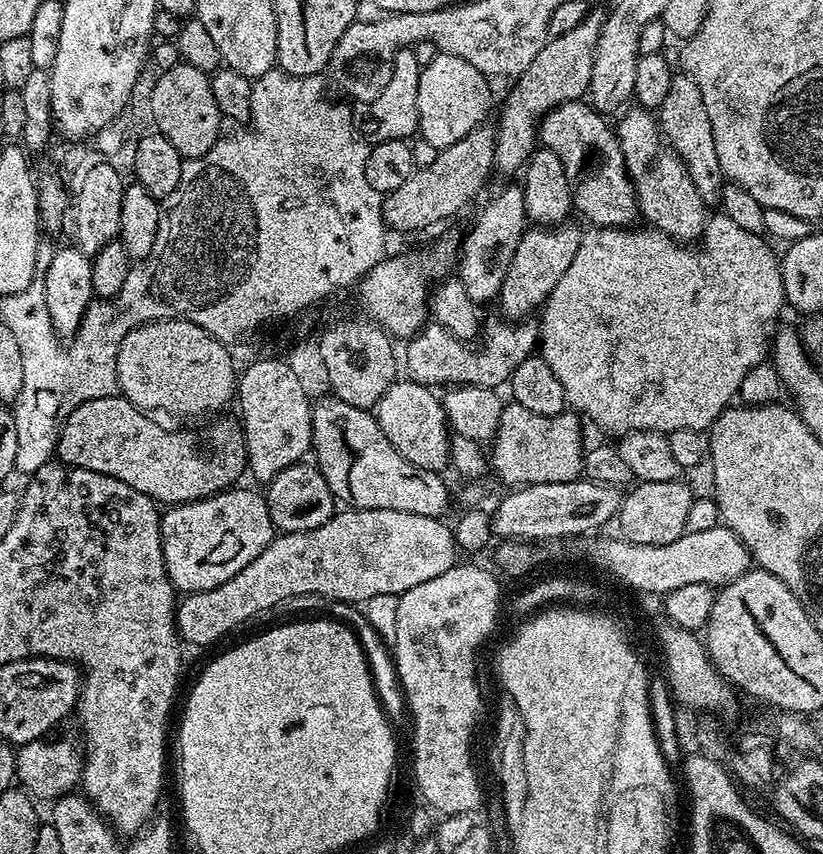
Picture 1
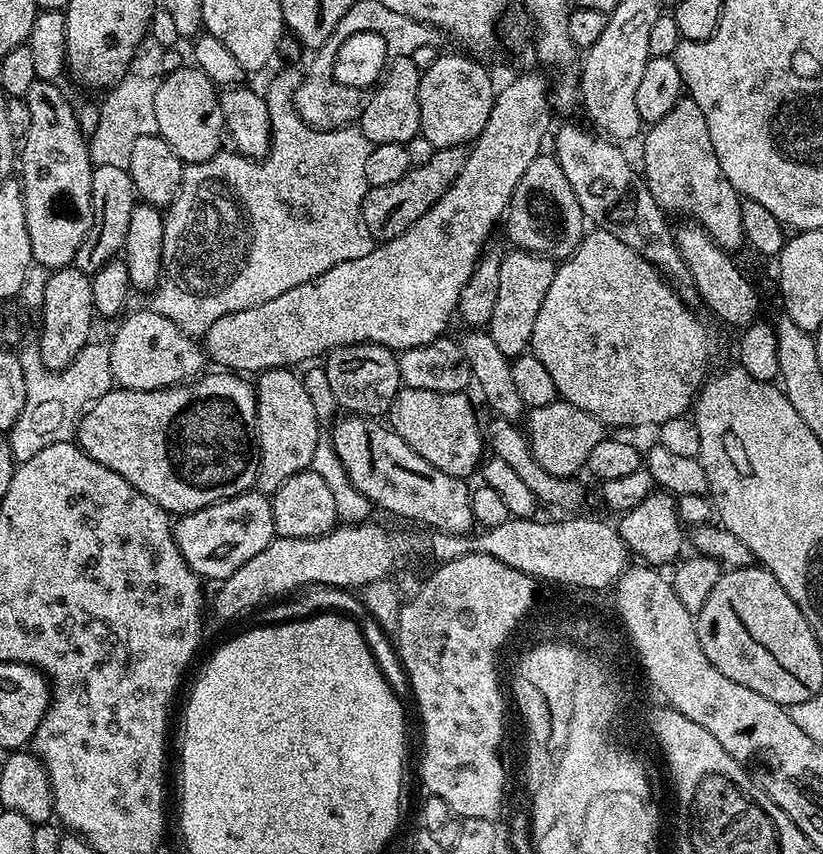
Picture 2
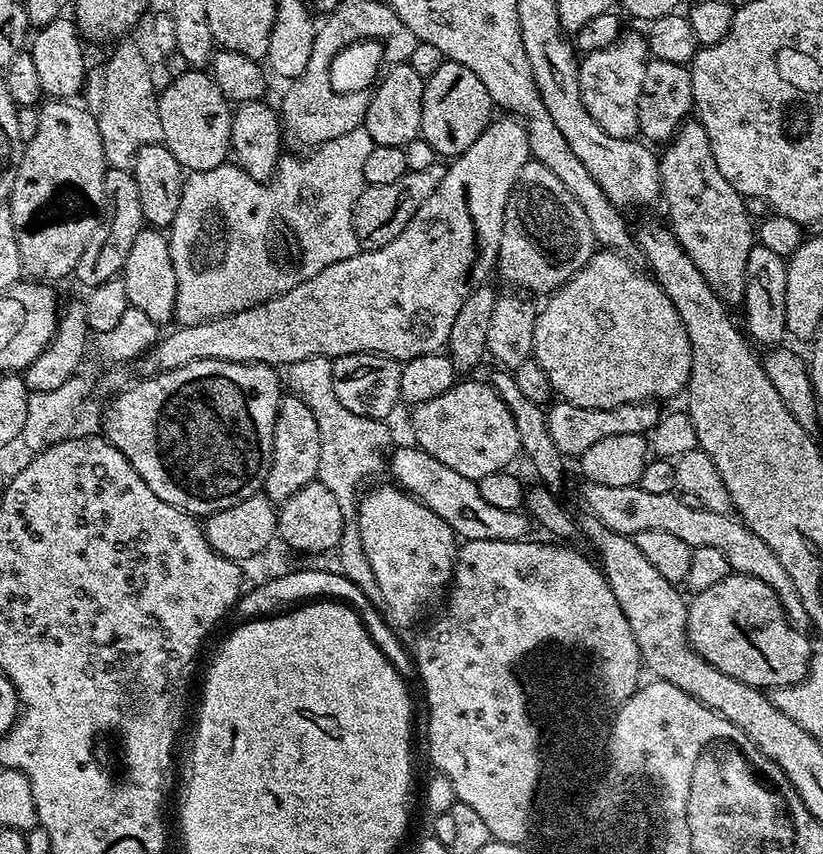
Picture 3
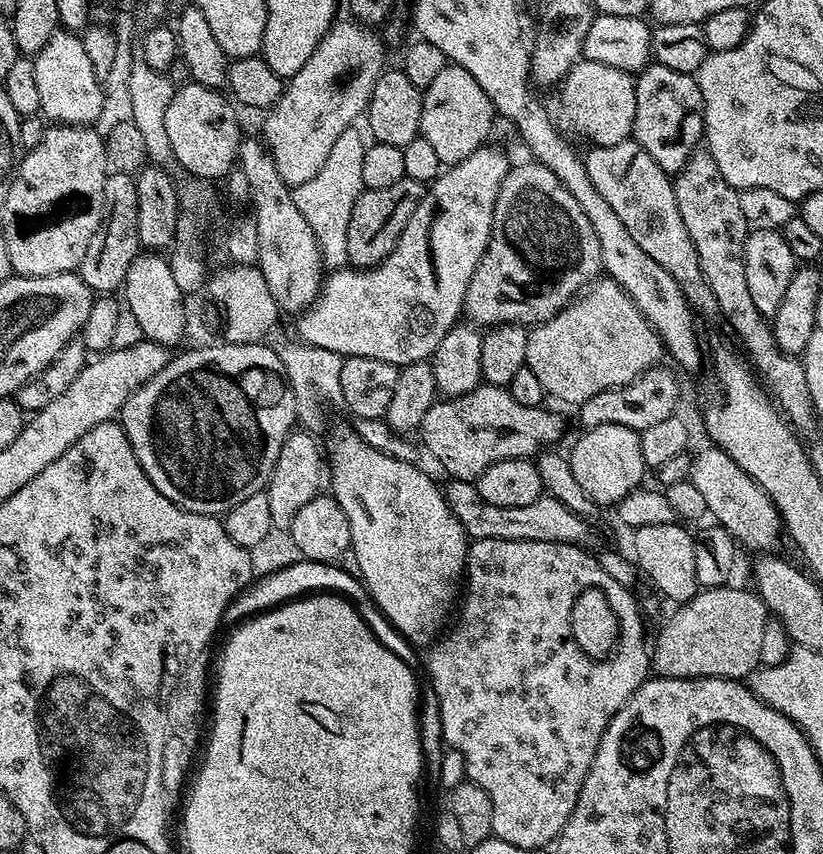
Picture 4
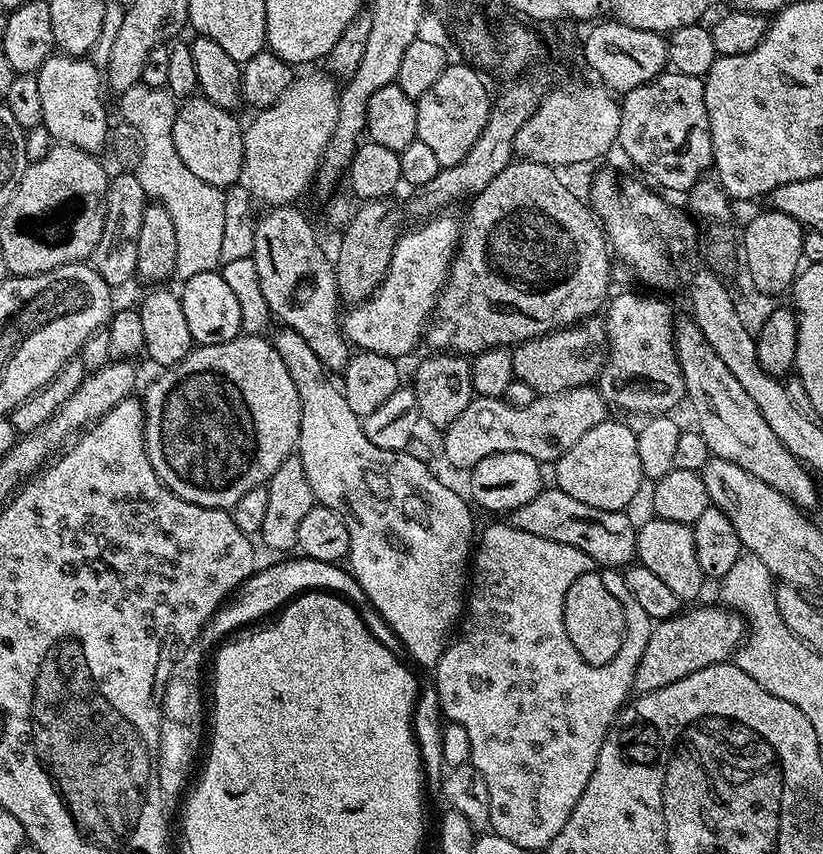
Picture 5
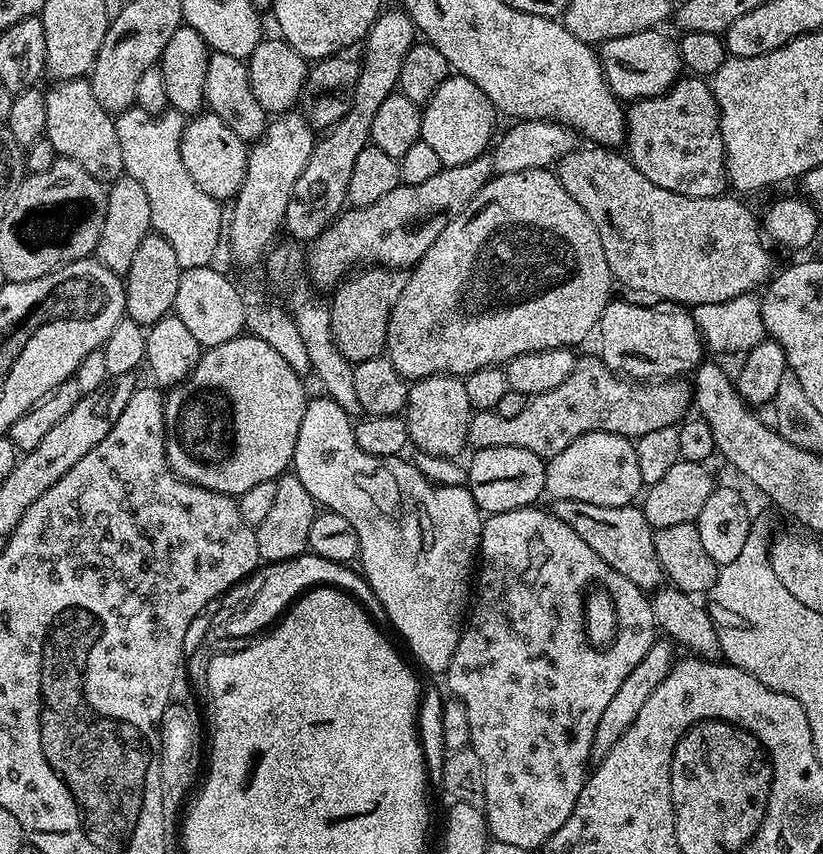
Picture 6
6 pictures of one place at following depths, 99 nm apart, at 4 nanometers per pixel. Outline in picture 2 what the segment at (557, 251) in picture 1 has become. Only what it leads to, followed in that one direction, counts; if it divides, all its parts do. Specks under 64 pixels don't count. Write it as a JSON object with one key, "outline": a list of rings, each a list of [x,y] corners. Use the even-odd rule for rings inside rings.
{"outline":[[[505,251],[500,257],[498,299],[494,302],[494,314],[490,314],[486,330],[502,354],[515,358],[529,351],[534,322],[538,318],[538,310],[542,310],[542,298],[546,298],[546,290],[550,290],[550,282],[554,282],[558,264],[539,252],[511,251]]]}

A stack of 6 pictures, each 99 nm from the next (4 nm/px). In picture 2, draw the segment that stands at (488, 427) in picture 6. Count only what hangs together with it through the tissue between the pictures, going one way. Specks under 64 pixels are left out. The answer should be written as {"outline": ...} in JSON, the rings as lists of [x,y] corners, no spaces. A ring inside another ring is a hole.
{"outline":[[[401,387],[392,403],[390,427],[430,466],[438,466],[442,474],[468,478],[486,456],[486,432],[480,429],[476,408],[464,392],[435,392]]]}

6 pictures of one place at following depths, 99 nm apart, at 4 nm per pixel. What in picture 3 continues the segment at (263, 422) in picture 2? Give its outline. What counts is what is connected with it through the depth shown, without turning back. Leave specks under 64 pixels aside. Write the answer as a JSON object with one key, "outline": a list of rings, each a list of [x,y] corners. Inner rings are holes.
{"outline":[[[294,394],[285,395],[280,401],[280,413],[274,422],[272,461],[270,462],[270,470],[266,474],[266,482],[262,489],[263,495],[267,496],[277,506],[286,503],[291,496],[298,494],[298,490],[302,490],[302,486],[306,486],[316,480],[316,475],[318,474],[318,458],[318,422],[314,422],[313,411],[310,410],[310,406],[306,406],[306,402],[302,402],[302,398],[298,398]]]}

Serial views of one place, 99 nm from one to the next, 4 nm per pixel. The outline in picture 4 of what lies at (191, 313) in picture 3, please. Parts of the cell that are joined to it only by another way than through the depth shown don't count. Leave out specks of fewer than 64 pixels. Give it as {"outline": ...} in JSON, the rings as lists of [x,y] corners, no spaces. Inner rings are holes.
{"outline":[[[350,127],[334,142],[334,150],[330,150],[330,158],[310,178],[310,182],[302,182],[292,188],[292,197],[302,210],[302,218],[310,222],[310,230],[314,230],[314,238],[320,247],[325,269],[339,270],[348,264],[346,254],[346,230],[350,230],[350,214],[354,210],[354,202],[364,191],[362,182],[362,158],[366,140],[356,133],[355,127]]]}

